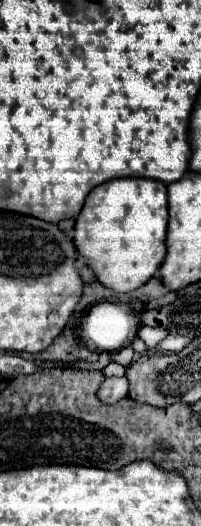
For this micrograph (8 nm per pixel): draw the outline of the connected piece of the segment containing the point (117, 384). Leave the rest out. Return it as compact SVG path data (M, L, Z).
M111 377L111 379L105 379L97 397L103 401L103 403L117 403L119 399L127 397L129 393L129 381L127 377Z

